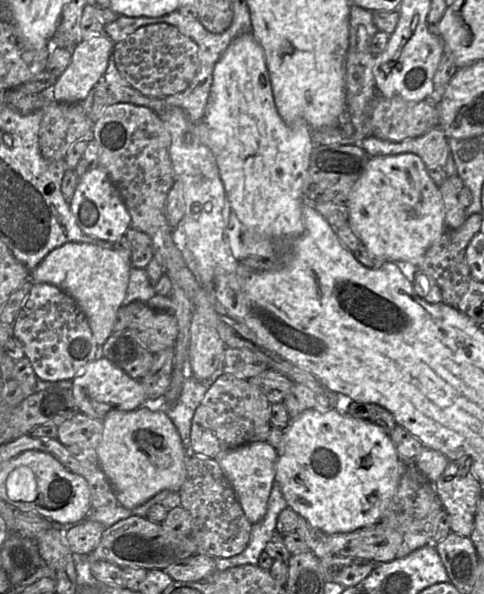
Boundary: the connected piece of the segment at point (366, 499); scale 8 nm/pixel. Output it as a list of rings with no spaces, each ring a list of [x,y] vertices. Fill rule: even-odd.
[[[334,408],[325,413],[308,410],[291,420],[277,453],[274,480],[288,506],[326,535],[348,533],[379,522],[404,472],[394,443],[380,426],[341,414]]]

